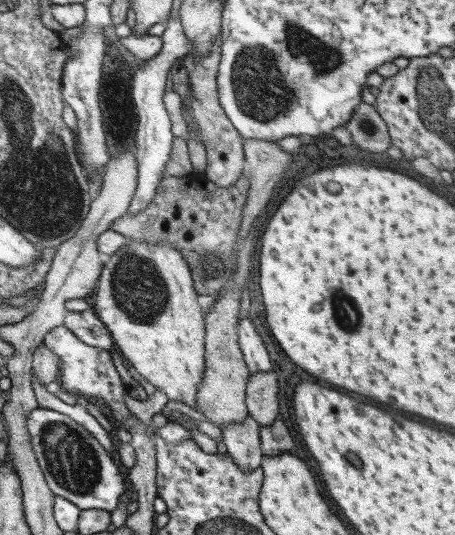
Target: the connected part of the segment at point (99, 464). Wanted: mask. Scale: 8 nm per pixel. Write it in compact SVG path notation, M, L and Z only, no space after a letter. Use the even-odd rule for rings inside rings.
M43 407L29 413L27 424L37 462L54 495L65 498L81 511L103 509L111 512L120 505L125 490L123 477L91 432L70 416Z

